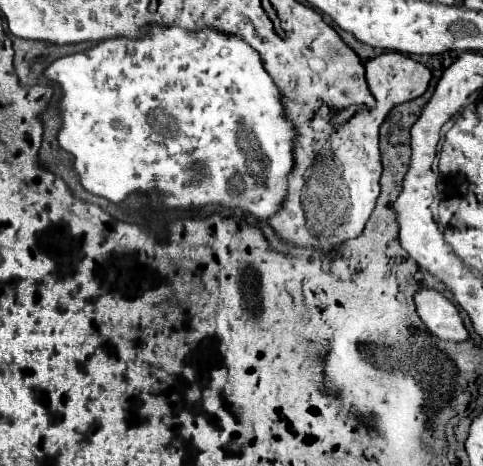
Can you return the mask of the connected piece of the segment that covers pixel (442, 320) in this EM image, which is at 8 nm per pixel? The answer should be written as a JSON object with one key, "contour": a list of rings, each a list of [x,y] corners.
{"contour":[[[419,286],[419,290],[413,296],[417,314],[423,320],[423,324],[439,338],[451,340],[451,342],[463,342],[467,340],[467,330],[463,326],[463,320],[455,308],[455,304],[443,296],[443,292],[427,286]]]}

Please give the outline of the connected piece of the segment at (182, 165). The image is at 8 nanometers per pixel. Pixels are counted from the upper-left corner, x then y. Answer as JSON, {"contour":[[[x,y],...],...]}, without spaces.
{"contour":[[[153,24],[143,30],[141,40],[127,40],[127,38],[103,40],[91,50],[85,50],[85,52],[79,52],[73,56],[63,56],[53,61],[46,68],[44,74],[49,80],[57,82],[63,90],[63,96],[61,96],[63,128],[61,128],[57,140],[59,140],[59,146],[71,154],[73,168],[79,174],[81,184],[87,192],[103,196],[115,204],[123,202],[133,192],[149,192],[155,210],[164,210],[164,212],[169,209],[200,210],[205,204],[215,204],[215,206],[229,210],[241,208],[247,216],[265,220],[265,222],[281,206],[283,196],[285,196],[285,186],[287,186],[287,174],[293,170],[291,148],[293,148],[295,130],[291,128],[291,122],[287,122],[283,116],[281,94],[279,94],[277,86],[273,84],[271,76],[265,72],[259,54],[251,46],[247,46],[241,38],[237,38],[237,36],[227,38],[225,34],[221,34],[217,30],[189,32],[183,28],[167,28],[167,26]]]}

